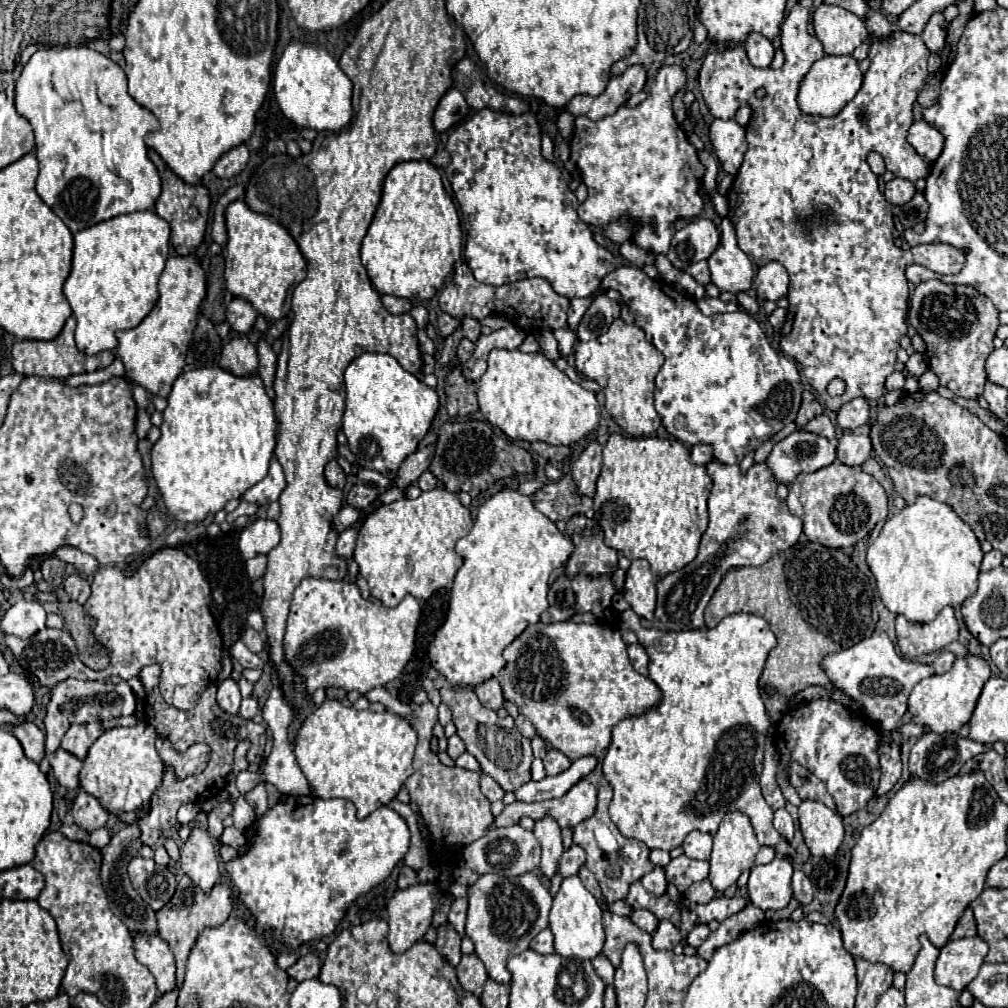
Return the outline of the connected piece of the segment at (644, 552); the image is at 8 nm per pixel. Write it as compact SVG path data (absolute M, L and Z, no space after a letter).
M611 434L603 448L603 468L597 480L597 492L593 498L595 520L601 524L609 546L619 550L629 560L645 558L651 564L655 576L665 576L685 568L695 560L699 540L707 528L707 498L711 492L711 476L705 466L689 460L689 450L675 438L629 438Z

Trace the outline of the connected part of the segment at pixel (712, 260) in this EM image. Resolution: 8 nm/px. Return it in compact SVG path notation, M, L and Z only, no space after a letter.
M729 218L721 222L721 242L717 250L709 256L711 282L721 292L745 292L751 288L753 262L737 246L735 228Z

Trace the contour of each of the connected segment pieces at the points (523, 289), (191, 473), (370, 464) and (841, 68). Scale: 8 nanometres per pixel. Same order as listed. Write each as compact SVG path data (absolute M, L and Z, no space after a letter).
M459 260L455 264L455 272L451 282L443 288L439 296L439 306L443 312L449 312L453 318L475 318L483 320L485 316L495 316L501 314L509 318L517 328L523 328L527 334L547 328L547 330L557 330L557 328L569 328L567 326L567 310L569 310L569 300L563 296L557 296L553 292L551 284L541 278L525 278L513 284L505 286L489 286L481 284L473 278L469 266Z
M219 366L183 372L171 392L161 436L151 448L151 474L173 518L201 522L265 478L275 450L277 418L259 376L239 378Z
M361 354L345 370L347 408L343 432L357 464L381 474L397 472L403 460L417 450L439 408L437 392L401 368L389 354Z
M823 56L809 68L809 72L799 84L799 94L797 94L799 108L801 112L811 116L835 116L843 110L843 106L849 100L853 100L853 96L861 88L861 82L863 74L853 56Z

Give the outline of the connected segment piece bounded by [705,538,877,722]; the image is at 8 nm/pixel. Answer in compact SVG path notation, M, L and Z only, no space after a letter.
M801 538L795 546L775 554L763 566L731 568L723 576L719 588L715 590L713 598L707 604L705 624L707 624L707 628L715 628L719 624L719 620L723 620L725 616L739 614L739 612L757 614L757 616L765 618L777 638L777 646L769 652L769 658L765 662L765 670L759 680L761 698L765 700L765 708L767 708L769 716L773 718L773 722L779 722L779 718L787 712L787 700L793 694L805 690L807 686L823 686L831 692L835 702L839 702L847 708L851 706L853 700L849 696L845 696L841 690L835 690L835 686L825 676L825 672L821 670L819 664L821 664L823 656L851 648L853 644L861 642L863 638L867 638L875 632L877 608L873 602L873 588L871 588L871 574L869 572L861 572L857 568L857 564L845 552Z

